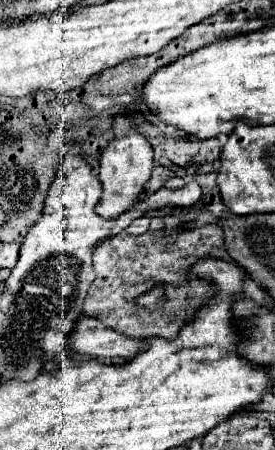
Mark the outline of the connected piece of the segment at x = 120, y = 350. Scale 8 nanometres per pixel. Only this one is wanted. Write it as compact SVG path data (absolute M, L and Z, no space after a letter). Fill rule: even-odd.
M83 317L77 323L77 329L69 337L73 351L79 355L89 355L97 359L109 359L109 357L121 357L125 361L133 359L137 351L145 351L143 339L131 339L125 337L109 327L105 327L101 321L93 317Z

